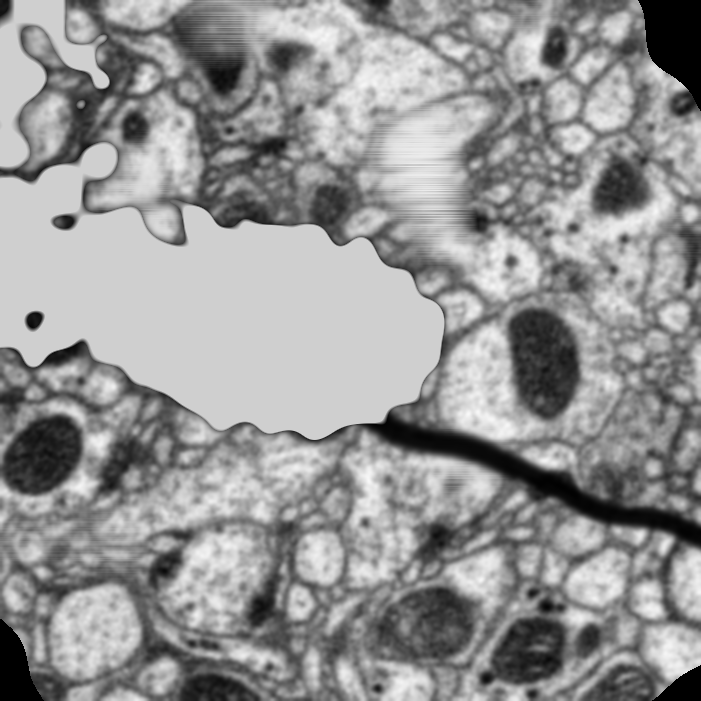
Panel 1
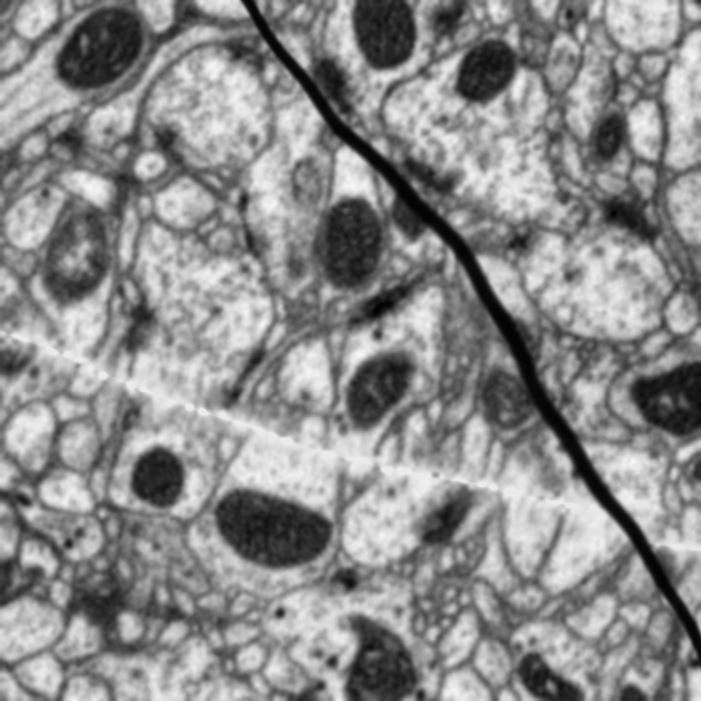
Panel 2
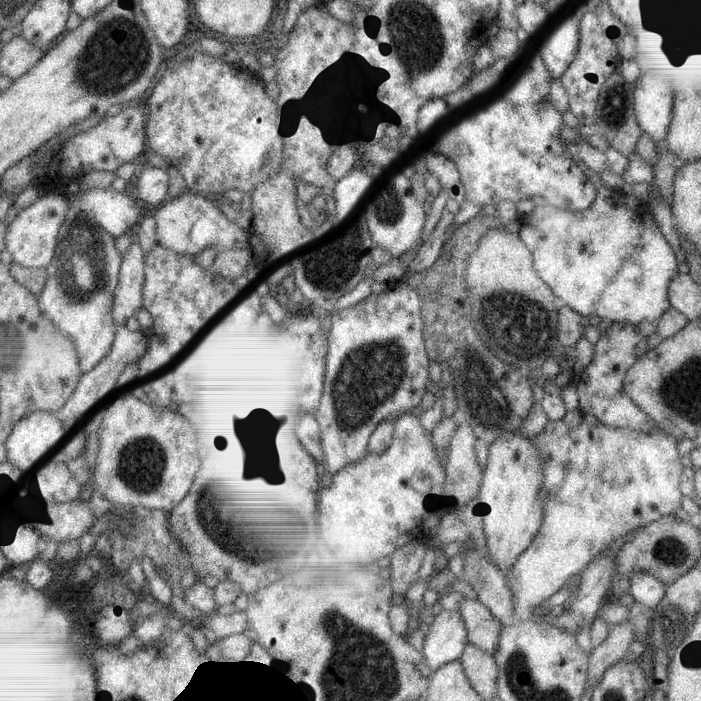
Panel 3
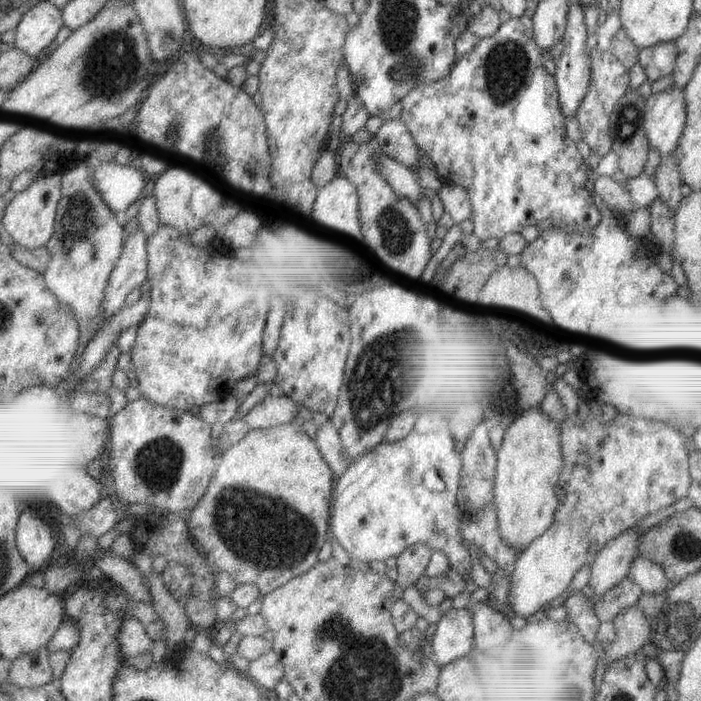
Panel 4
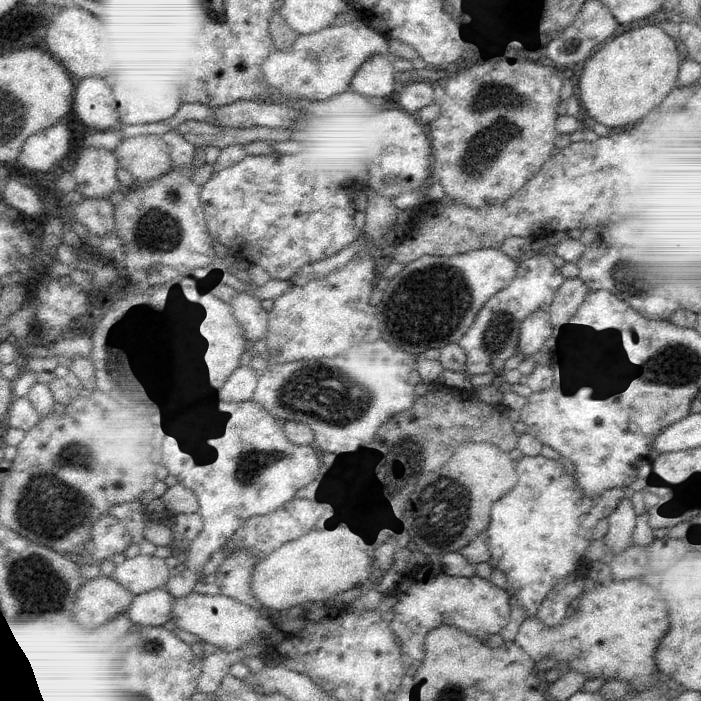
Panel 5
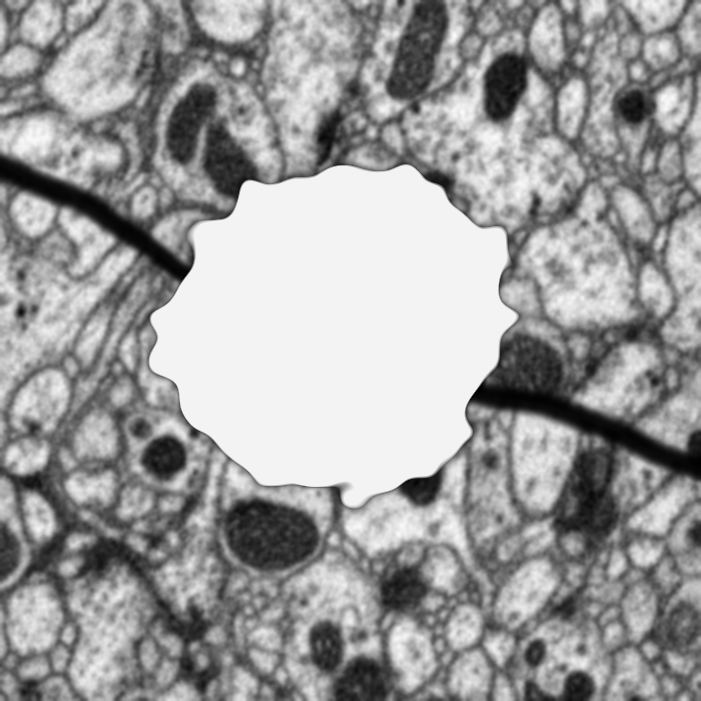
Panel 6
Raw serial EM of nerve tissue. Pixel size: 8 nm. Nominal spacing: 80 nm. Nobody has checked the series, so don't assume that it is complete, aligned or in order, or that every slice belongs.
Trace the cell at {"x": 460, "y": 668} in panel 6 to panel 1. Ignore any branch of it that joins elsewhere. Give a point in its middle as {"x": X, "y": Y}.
{"x": 610, "y": 102}

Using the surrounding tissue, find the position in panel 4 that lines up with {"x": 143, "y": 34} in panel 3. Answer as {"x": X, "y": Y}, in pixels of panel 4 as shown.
{"x": 132, "y": 46}

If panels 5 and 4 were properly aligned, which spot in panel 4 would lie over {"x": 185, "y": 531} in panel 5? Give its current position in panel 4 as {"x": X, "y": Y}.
{"x": 440, "y": 572}

